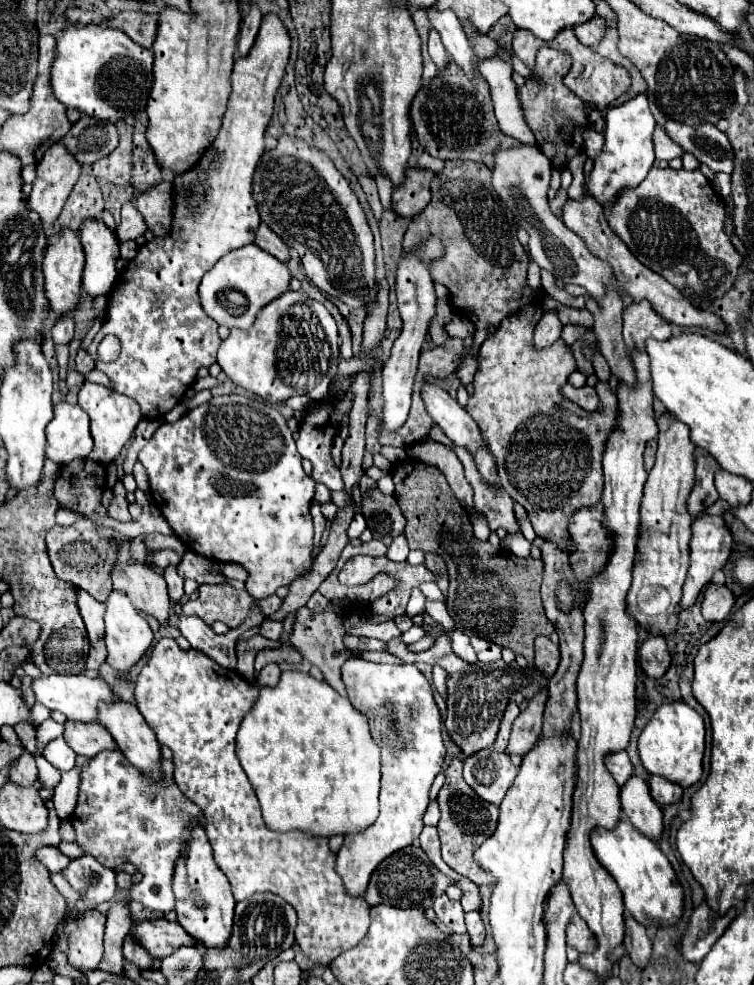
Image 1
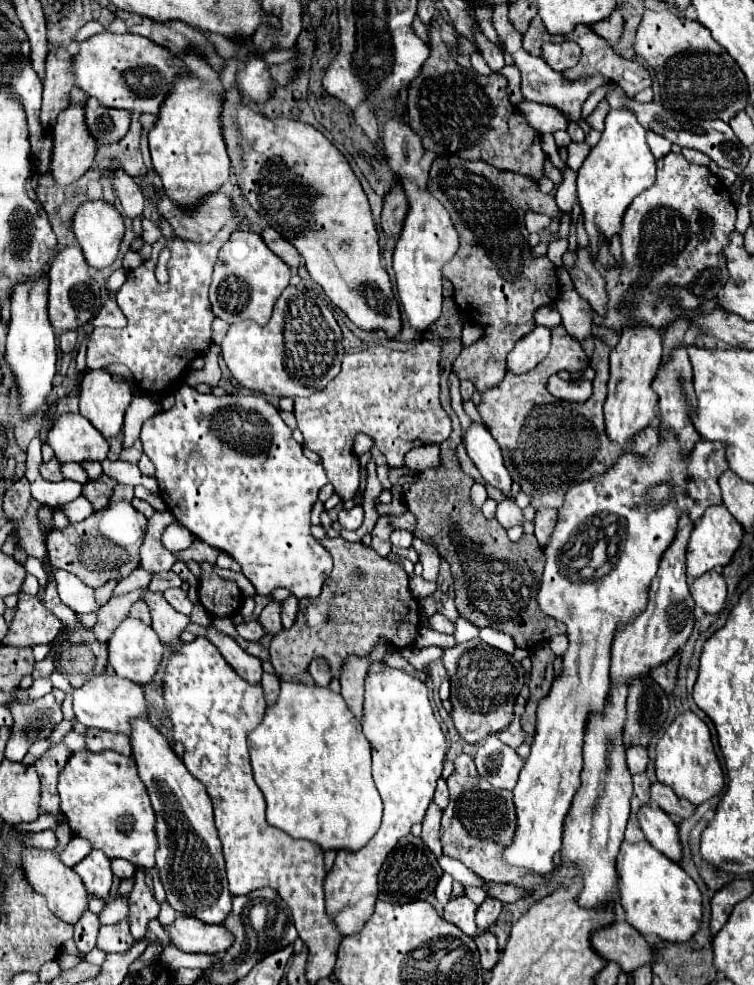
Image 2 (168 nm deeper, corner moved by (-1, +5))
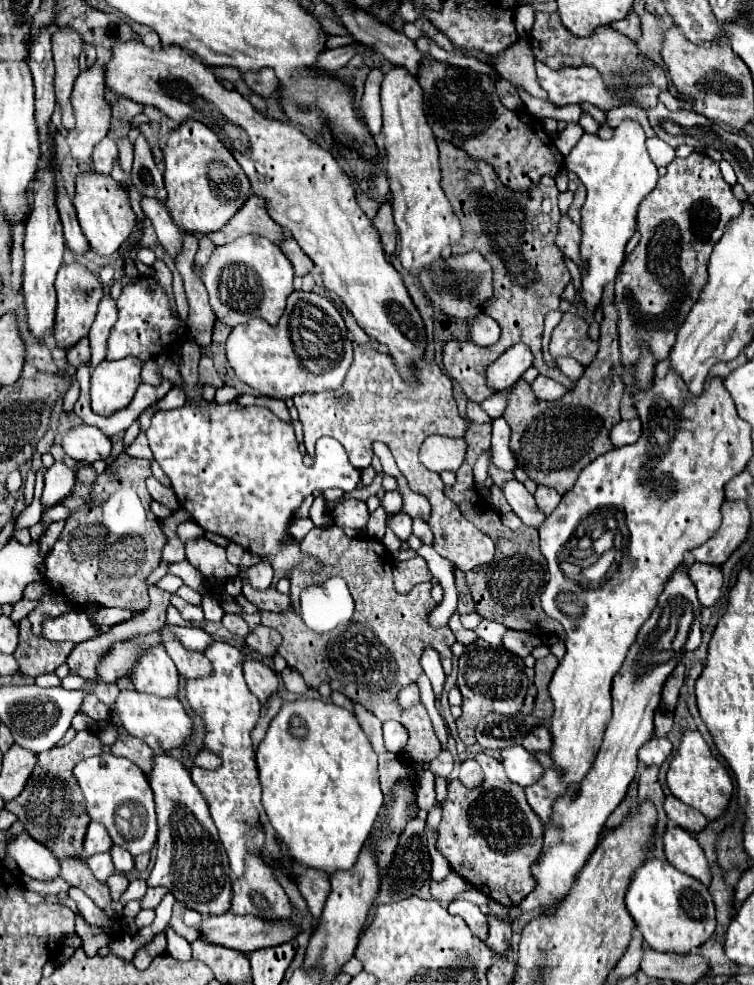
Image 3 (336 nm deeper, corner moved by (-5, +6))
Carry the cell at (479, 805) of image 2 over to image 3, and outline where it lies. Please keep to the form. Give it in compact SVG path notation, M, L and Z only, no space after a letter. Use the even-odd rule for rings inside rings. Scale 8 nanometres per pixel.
M478 753L474 759L484 771L484 781L476 789L464 787L458 779L448 783L448 799L442 803L442 821L438 825L438 851L448 859L450 867L466 881L470 881L476 889L484 891L490 899L504 907L514 907L536 887L530 867L542 853L544 827L526 803L524 789L514 785L506 777L504 767L498 759L486 753Z

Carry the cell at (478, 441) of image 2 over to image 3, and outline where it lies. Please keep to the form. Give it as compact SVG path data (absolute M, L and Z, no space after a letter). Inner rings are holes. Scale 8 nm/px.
M510 479L502 485L502 493L506 497L506 501L510 503L512 511L522 519L524 525L530 525L530 527L538 527L542 521L544 521L544 515L542 511L536 507L536 501L534 497L526 491L526 487L516 481L516 479Z

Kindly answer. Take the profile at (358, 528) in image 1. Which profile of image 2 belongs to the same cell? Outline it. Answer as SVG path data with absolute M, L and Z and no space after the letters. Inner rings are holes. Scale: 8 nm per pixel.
M354 506L354 508L344 508L338 514L338 524L346 530L358 530L362 526L362 518L364 518L364 510L362 506Z

